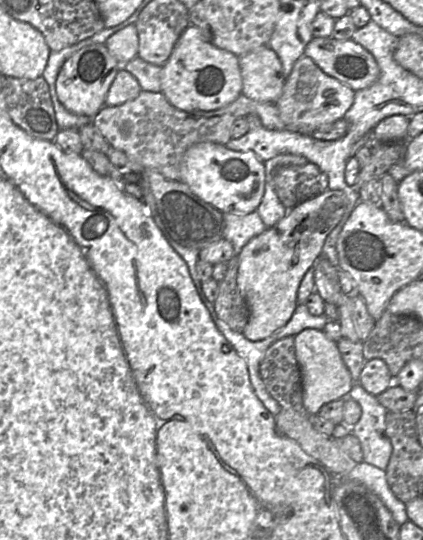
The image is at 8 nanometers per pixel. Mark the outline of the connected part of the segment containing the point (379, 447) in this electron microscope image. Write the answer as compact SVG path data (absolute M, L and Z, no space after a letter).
M358 382L353 385L348 397L354 399L362 410L352 434L360 441L364 462L385 470L393 451L386 435L385 418L388 410Z

